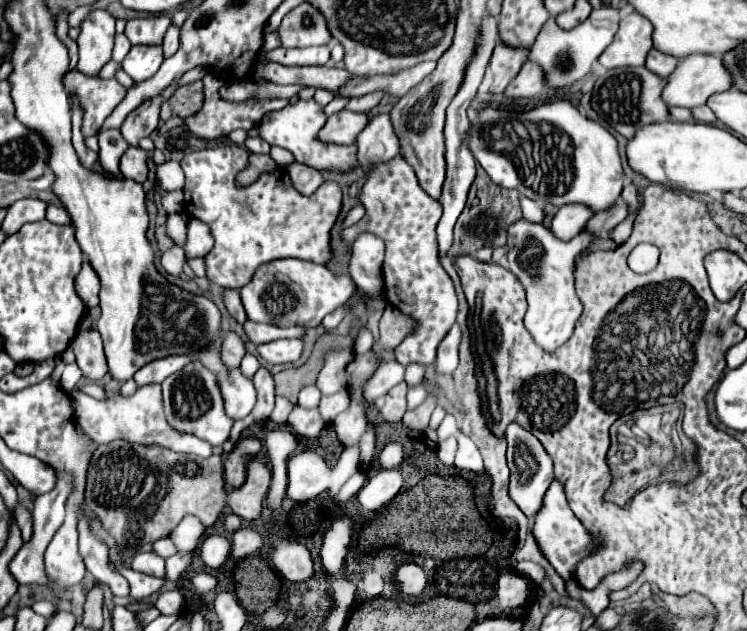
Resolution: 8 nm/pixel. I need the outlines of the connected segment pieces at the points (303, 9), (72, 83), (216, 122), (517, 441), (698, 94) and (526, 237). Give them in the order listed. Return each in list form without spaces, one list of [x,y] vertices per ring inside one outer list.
[[[301,4],[287,12],[277,34],[283,48],[307,48],[331,42],[325,18],[309,4]]]
[[[79,70],[67,72],[63,78],[63,86],[67,88],[69,98],[77,98],[79,108],[83,110],[83,126],[81,132],[85,138],[95,136],[105,122],[105,118],[115,110],[115,106],[125,96],[125,86],[117,80],[101,80],[83,76]]]
[[[207,74],[203,78],[203,106],[189,118],[185,118],[185,126],[191,134],[195,134],[197,138],[203,138],[203,140],[217,140],[217,138],[223,138],[223,136],[229,136],[233,130],[241,128],[241,130],[251,130],[255,126],[259,126],[261,118],[267,114],[267,112],[275,112],[275,110],[281,110],[289,104],[289,100],[249,100],[245,104],[233,104],[233,102],[225,102],[219,98],[217,90],[221,88],[221,78],[215,76],[215,74]]]
[[[511,424],[507,428],[507,464],[511,470],[511,500],[521,508],[523,514],[527,514],[527,518],[535,518],[539,514],[539,508],[543,506],[543,496],[553,480],[553,462],[549,454],[531,432],[523,430],[519,424]]]
[[[693,54],[687,56],[679,62],[675,72],[667,78],[667,88],[663,90],[663,100],[667,106],[683,106],[683,108],[697,108],[707,104],[709,96],[719,94],[729,90],[731,84],[731,72],[723,68],[721,56],[711,56],[711,54]]]
[[[525,218],[517,220],[515,224],[511,224],[511,228],[507,228],[507,268],[525,286],[529,302],[525,326],[533,334],[535,342],[549,352],[567,342],[583,310],[573,288],[573,258],[591,244],[595,244],[595,236],[589,230],[579,232],[579,236],[569,242],[563,242],[541,224],[529,222]]]

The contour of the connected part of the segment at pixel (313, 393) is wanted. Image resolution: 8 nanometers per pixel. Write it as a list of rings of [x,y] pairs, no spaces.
[[[305,386],[299,392],[299,406],[301,408],[317,408],[319,400],[321,400],[321,392],[317,390],[317,386]]]

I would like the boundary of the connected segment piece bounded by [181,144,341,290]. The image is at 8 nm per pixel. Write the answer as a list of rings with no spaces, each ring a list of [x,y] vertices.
[[[225,144],[187,154],[181,160],[185,172],[185,212],[211,226],[215,246],[205,256],[207,278],[223,288],[245,286],[255,270],[279,258],[299,258],[325,264],[331,258],[329,232],[341,208],[341,190],[335,182],[323,182],[311,196],[295,190],[283,168],[259,174],[249,186],[237,184],[237,174],[249,164],[249,152],[237,144]]]

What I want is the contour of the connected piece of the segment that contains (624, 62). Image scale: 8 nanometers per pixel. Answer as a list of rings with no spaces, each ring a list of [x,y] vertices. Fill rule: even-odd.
[[[637,12],[621,18],[615,40],[599,56],[599,64],[607,70],[617,66],[645,66],[647,52],[653,48],[651,32],[651,22]]]

